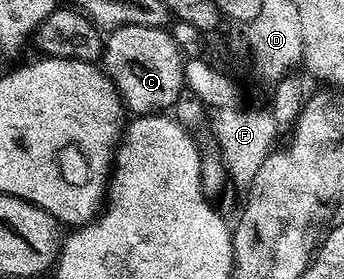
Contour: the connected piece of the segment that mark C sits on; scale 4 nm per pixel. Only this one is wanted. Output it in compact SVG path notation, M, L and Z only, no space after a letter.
M127 25L108 32L103 43L103 70L134 116L165 113L174 106L186 88L185 62L172 34L159 27Z

